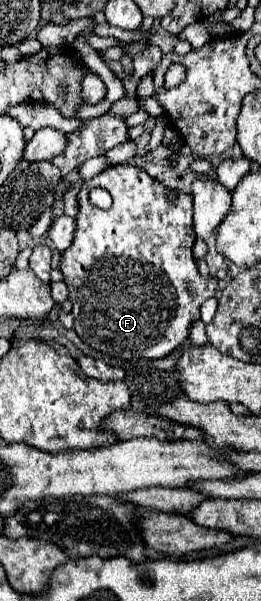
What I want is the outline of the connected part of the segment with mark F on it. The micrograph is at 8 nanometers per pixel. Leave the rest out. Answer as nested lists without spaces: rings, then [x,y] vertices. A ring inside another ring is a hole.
[[[130,164],[108,166],[104,172],[84,182],[78,192],[76,238],[60,258],[60,272],[70,288],[68,300],[72,302],[76,334],[102,354],[122,360],[158,360],[168,356],[186,340],[190,324],[200,320],[200,302],[214,296],[218,280],[214,276],[208,280],[202,278],[192,256],[192,246],[196,242],[196,234],[192,230],[192,196],[176,192],[178,198],[168,200],[168,192],[170,190],[164,184],[148,176],[142,168]],[[92,188],[106,188],[114,200],[112,208],[96,208],[88,198]]]

